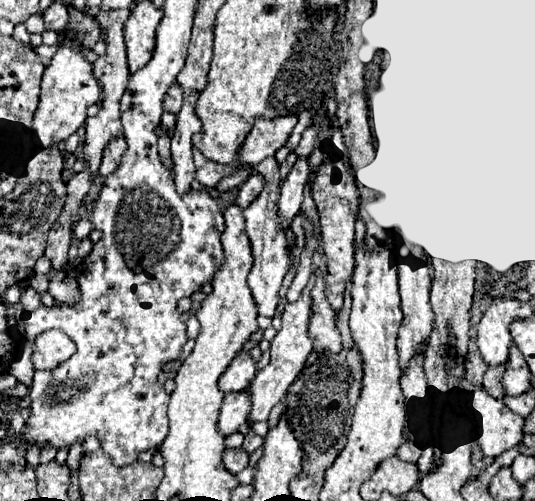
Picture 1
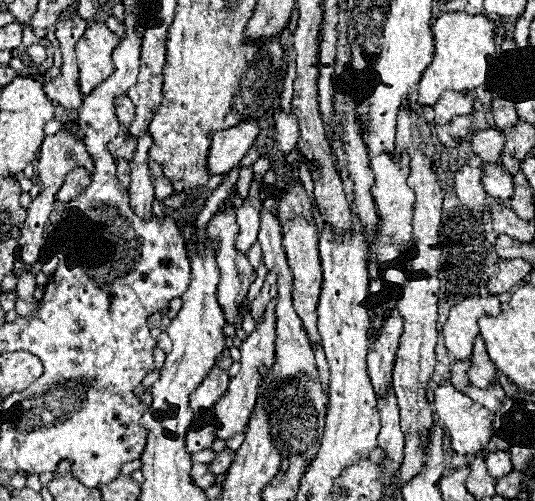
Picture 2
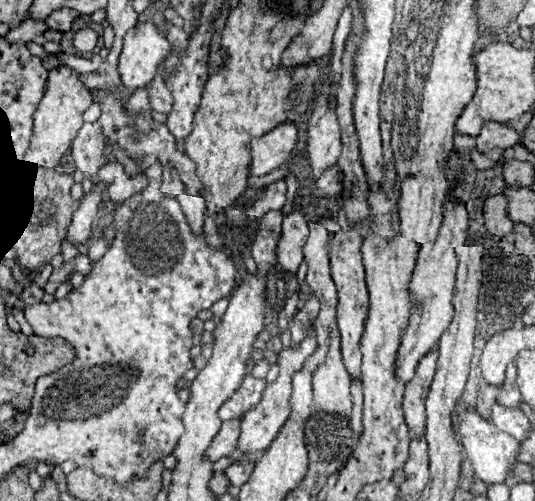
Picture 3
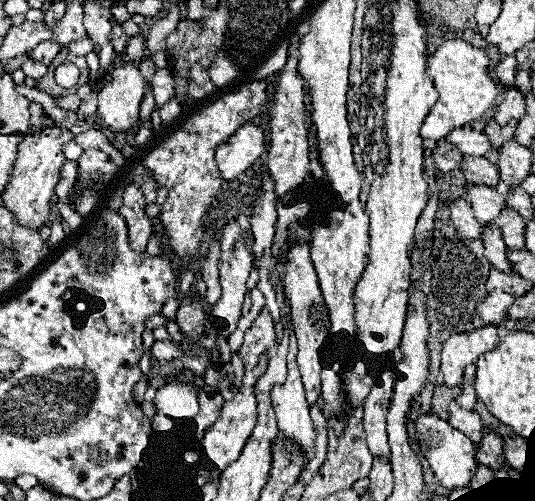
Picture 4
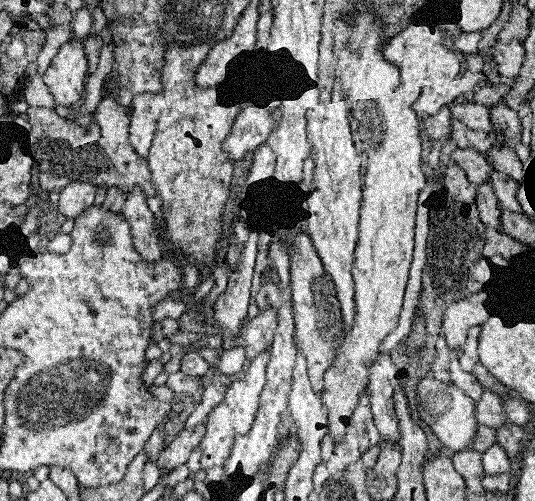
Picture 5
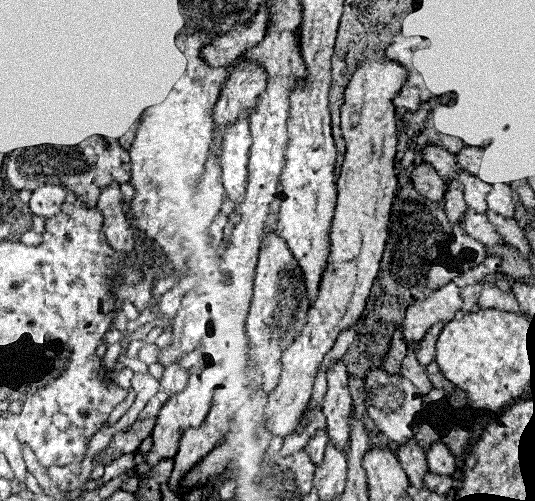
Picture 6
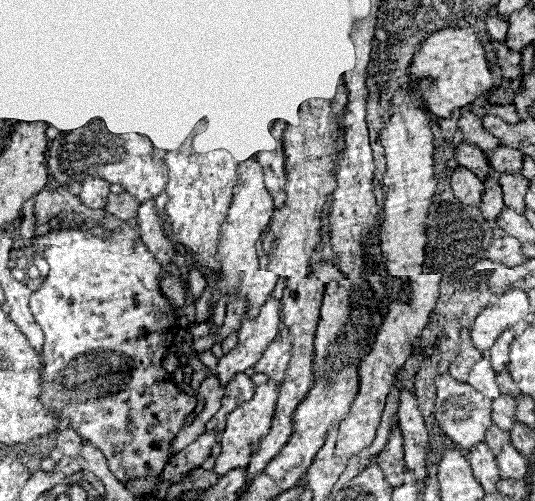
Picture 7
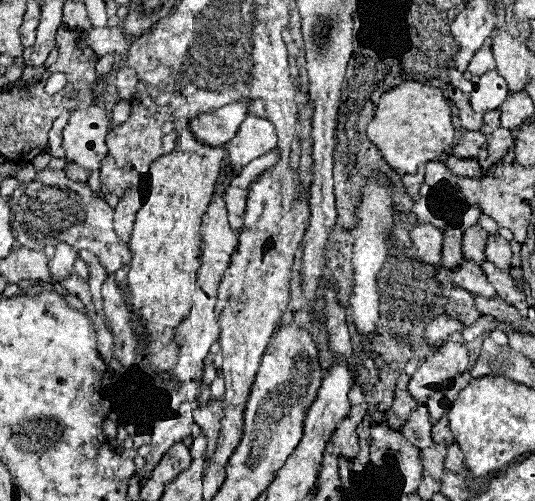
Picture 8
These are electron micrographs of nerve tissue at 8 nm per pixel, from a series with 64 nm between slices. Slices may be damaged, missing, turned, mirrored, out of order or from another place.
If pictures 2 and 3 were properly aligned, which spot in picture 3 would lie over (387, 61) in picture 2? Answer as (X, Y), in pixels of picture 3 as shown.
(433, 84)

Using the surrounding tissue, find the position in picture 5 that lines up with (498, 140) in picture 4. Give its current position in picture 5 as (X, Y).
(495, 109)

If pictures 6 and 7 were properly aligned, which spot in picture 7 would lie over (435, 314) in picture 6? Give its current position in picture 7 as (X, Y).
(504, 323)

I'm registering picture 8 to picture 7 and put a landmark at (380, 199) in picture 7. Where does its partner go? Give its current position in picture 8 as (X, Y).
(345, 253)

